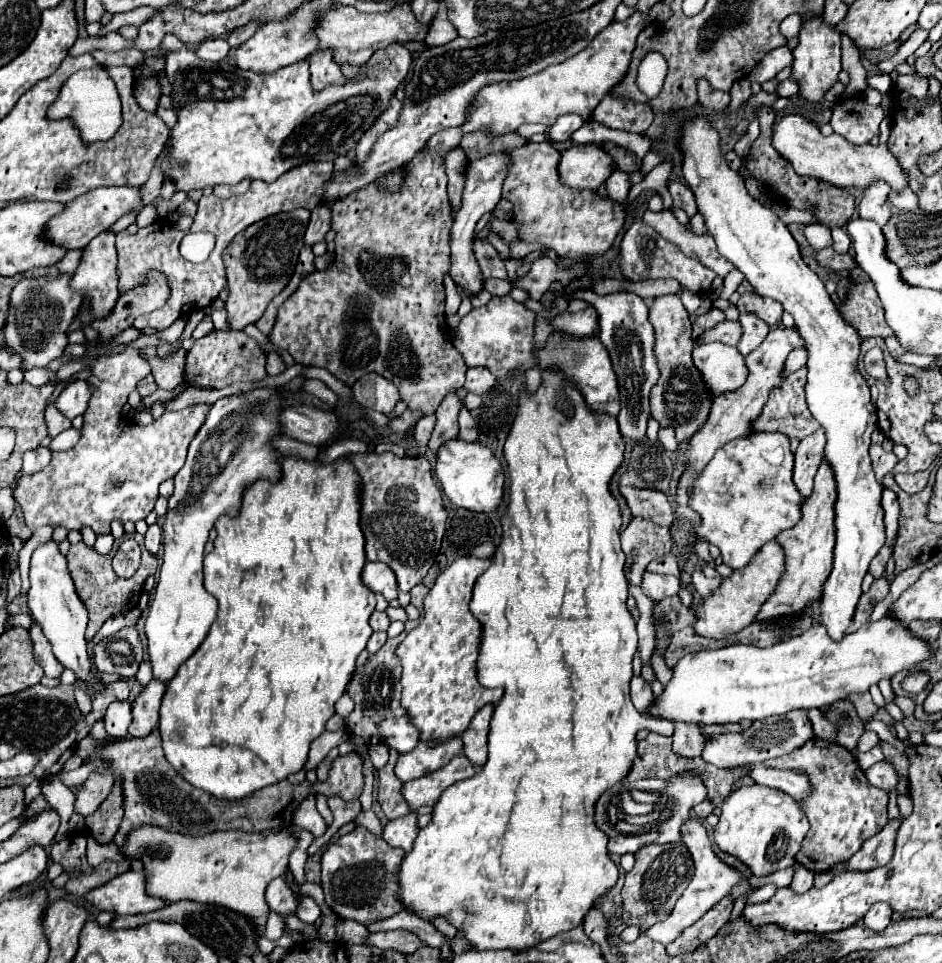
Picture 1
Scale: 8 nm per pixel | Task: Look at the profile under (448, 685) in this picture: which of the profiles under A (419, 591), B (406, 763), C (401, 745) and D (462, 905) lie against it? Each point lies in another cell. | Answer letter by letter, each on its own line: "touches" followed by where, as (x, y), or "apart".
A: touches (423, 601)
B: touches (441, 743)
C: touches (413, 726)
D: touches (479, 637)

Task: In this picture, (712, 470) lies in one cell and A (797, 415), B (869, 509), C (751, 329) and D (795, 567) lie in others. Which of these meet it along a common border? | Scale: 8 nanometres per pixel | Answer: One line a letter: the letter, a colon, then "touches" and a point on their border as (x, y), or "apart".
A: touches (773, 430)
B: apart
C: apart
D: touches (792, 526)

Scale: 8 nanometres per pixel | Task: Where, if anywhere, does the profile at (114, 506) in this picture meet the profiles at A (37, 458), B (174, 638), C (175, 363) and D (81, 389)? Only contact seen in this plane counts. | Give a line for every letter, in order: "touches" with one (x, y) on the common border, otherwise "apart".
A: touches (42, 468)
B: touches (190, 442)
C: touches (149, 365)
D: touches (89, 397)

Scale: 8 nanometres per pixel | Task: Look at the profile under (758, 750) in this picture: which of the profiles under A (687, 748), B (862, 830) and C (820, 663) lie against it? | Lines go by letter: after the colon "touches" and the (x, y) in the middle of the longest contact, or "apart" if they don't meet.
A: touches (703, 748)
B: touches (791, 751)
C: touches (780, 714)

